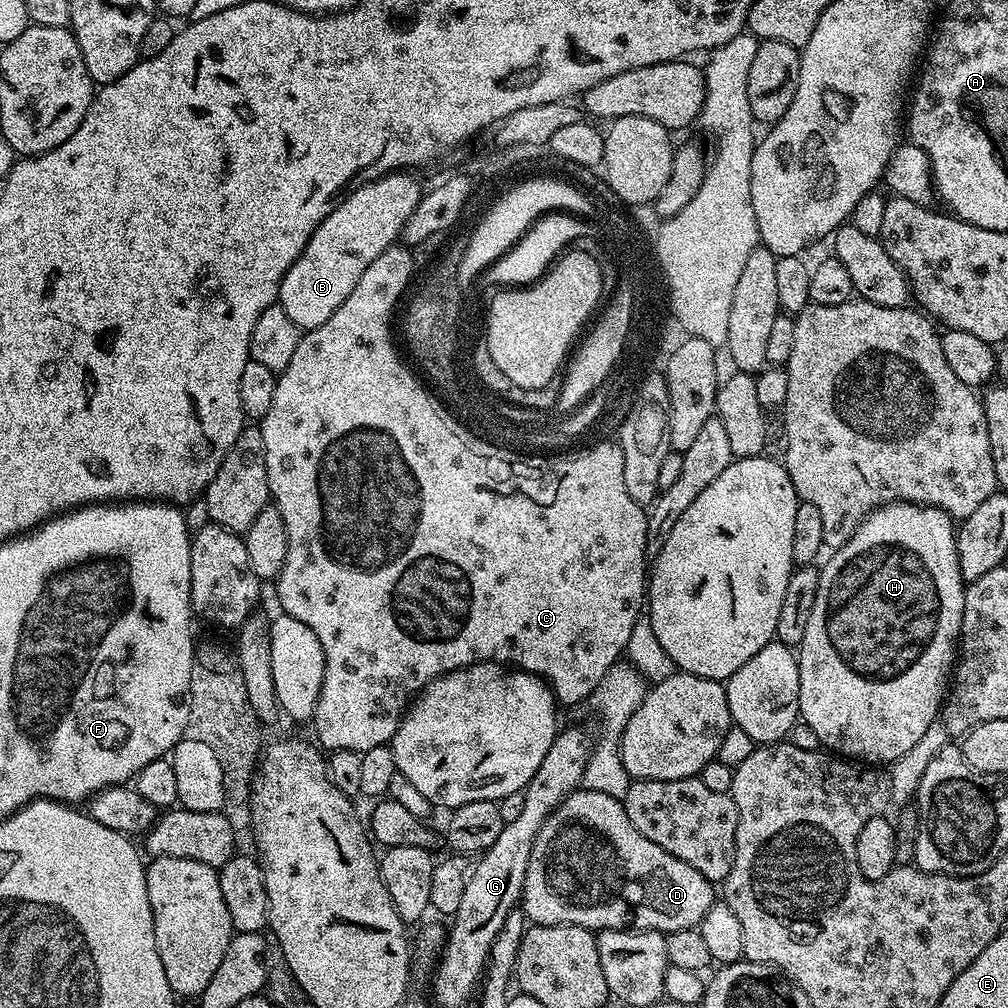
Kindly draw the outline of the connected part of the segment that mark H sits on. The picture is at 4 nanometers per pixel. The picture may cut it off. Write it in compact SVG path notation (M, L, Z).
M883 504L875 508L854 530L854 534L831 553L832 557L819 569L820 578L817 593L814 597L814 608L810 613L810 623L806 626L806 634L798 646L800 661L800 715L799 719L818 734L821 745L829 753L853 762L863 762L868 766L888 766L892 761L902 758L906 750L912 749L922 738L931 724L937 723L944 697L950 687L950 673L958 656L960 623L964 613L964 590L966 581L962 578L958 566L958 550L956 549L957 529L948 513L940 508L921 506L919 504Z

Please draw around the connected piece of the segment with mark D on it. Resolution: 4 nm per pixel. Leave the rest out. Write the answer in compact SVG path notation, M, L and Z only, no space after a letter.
M577 790L568 795L550 813L548 821L540 827L540 833L536 835L536 841L530 850L530 862L526 866L524 889L520 891L520 904L525 917L533 925L569 924L570 926L582 926L593 930L635 930L667 934L700 925L706 910L710 910L710 906L714 902L712 888L714 888L713 881L706 879L702 874L698 874L698 870L694 870L694 866L686 866L686 862L674 858L674 854L666 854L666 850L662 850L660 846L654 846L654 842L650 842L650 838L642 838L642 834L638 834L638 830L634 830L630 818L626 818L626 810L621 801L591 790Z

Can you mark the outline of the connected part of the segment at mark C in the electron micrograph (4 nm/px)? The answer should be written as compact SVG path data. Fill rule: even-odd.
M393 246L386 249L378 258L374 258L374 262L370 262L366 274L362 274L358 286L354 286L350 298L346 298L346 302L342 302L342 306L338 308L335 314L322 326L305 331L301 335L298 350L294 350L294 358L290 358L290 366L286 366L286 370L277 375L274 402L270 402L270 410L258 424L262 434L264 449L266 450L268 490L271 499L274 501L274 507L282 514L284 525L286 526L286 538L288 539L286 562L282 566L280 575L274 581L276 596L280 599L279 611L285 616L310 626L310 630L314 630L314 634L318 634L318 642L322 642L322 650L326 658L326 674L322 684L322 694L318 698L314 725L316 724L316 736L320 739L321 746L328 748L327 751L329 753L358 752L363 754L375 748L385 747L398 730L400 721L403 720L404 714L408 711L410 705L433 680L439 680L451 672L470 668L473 665L485 662L495 661L497 665L511 666L513 669L529 672L534 676L540 677L541 680L550 685L552 691L556 694L557 701L561 705L580 704L583 700L585 703L592 693L596 691L604 675L625 655L625 648L630 641L630 634L631 630L634 629L635 620L640 617L646 608L646 581L650 575L648 512L645 511L641 504L634 502L634 498L630 498L630 494L626 490L624 459L622 458L622 450L619 443L592 444L584 448L588 456L578 454L577 460L532 459L528 460L528 464L520 464L520 459L503 460L496 456L487 456L486 454L475 452L471 446L464 444L464 439L454 430L457 421L450 415L449 409L421 383L417 373L401 357L401 361L396 357L396 348L392 345L392 315L397 311L398 306L396 306L396 303L398 305L401 303L402 297L409 291L410 285L414 280L412 256L407 251L411 252L407 247Z

